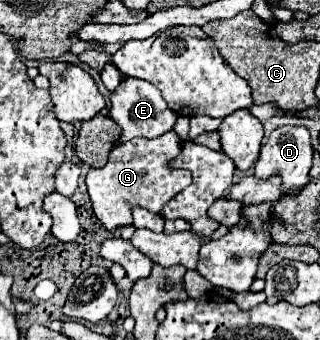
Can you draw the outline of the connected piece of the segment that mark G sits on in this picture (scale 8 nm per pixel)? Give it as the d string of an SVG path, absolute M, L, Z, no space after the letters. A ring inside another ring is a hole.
M174 131L164 133L158 139L134 139L120 143L112 149L110 159L100 169L90 169L86 175L88 195L98 221L108 229L116 229L132 223L132 207L144 207L152 213L160 213L162 207L190 185L192 177L188 169L174 169L170 163L182 151L182 141Z

